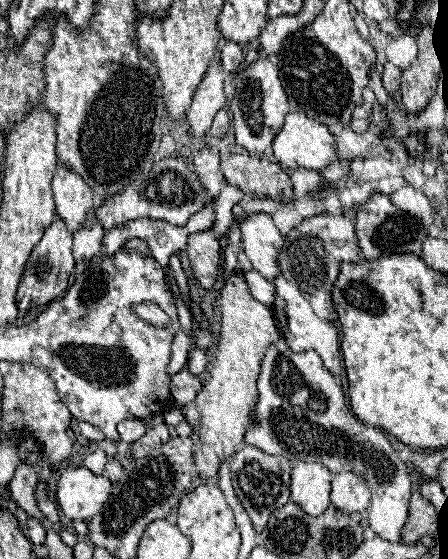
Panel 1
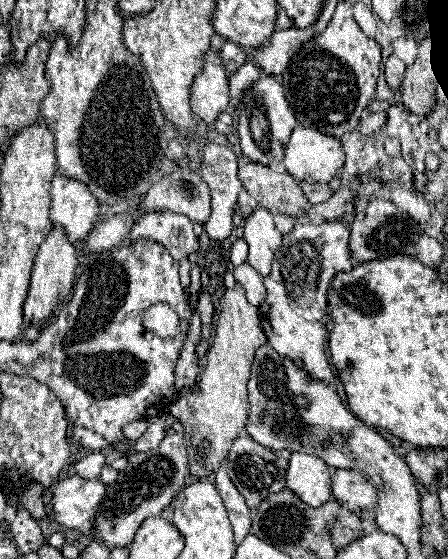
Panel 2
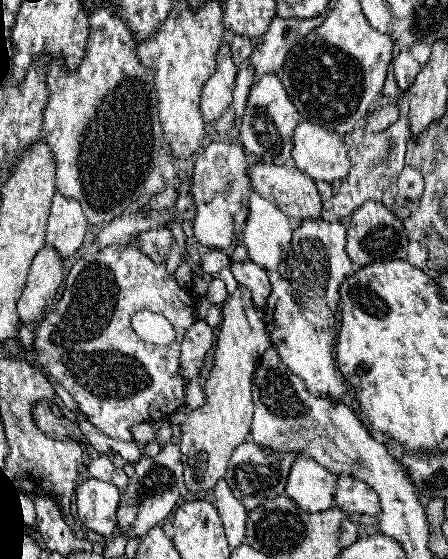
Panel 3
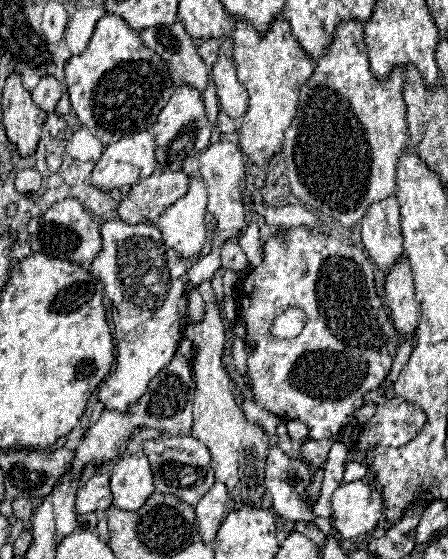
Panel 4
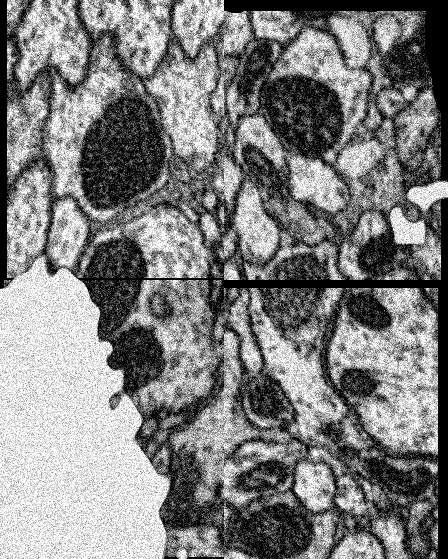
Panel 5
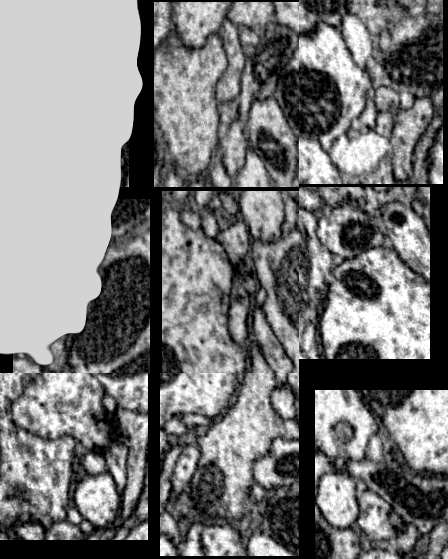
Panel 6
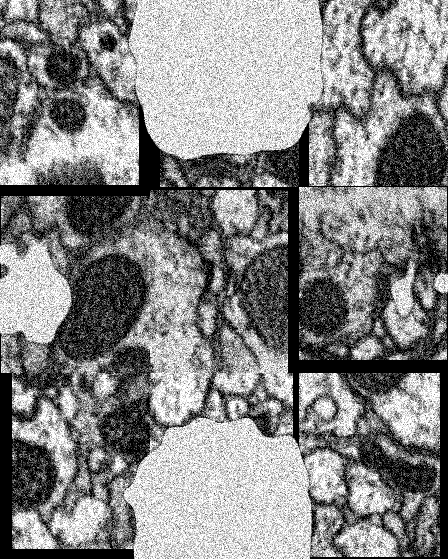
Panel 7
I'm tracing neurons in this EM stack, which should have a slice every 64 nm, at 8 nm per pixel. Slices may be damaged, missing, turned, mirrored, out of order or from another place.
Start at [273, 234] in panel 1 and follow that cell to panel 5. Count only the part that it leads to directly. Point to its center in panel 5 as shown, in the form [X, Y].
[259, 234]

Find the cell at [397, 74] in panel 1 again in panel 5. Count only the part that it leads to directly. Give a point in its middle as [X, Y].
[391, 102]

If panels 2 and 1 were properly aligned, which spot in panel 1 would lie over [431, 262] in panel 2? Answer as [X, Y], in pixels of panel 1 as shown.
[434, 264]

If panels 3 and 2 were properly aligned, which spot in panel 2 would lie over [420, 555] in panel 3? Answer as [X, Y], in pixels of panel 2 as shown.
[416, 551]

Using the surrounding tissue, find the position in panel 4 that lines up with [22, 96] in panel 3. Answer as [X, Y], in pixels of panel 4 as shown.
[425, 90]

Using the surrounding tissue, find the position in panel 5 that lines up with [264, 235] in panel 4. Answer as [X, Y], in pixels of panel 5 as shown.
[193, 225]

